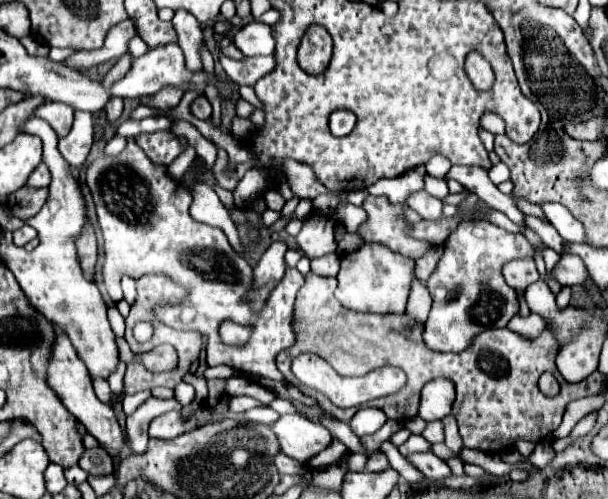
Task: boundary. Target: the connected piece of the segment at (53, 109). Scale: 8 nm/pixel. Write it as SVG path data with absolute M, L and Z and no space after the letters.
M47 101L43 103L37 111L35 117L45 119L53 131L57 133L57 137L65 137L71 129L71 121L73 121L73 107L65 105L65 103L57 103L57 101Z

